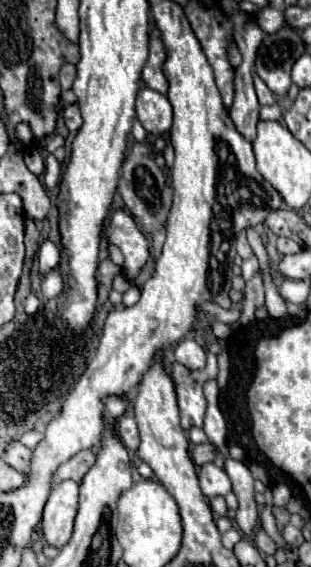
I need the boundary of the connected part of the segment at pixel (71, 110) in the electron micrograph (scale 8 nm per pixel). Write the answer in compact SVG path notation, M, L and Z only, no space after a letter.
M76 103L74 105L68 105L64 109L64 119L66 119L66 127L70 131L78 131L82 127L82 115L80 115L80 109L78 109Z

